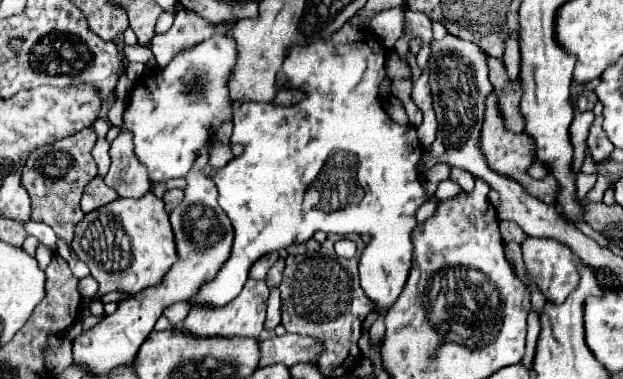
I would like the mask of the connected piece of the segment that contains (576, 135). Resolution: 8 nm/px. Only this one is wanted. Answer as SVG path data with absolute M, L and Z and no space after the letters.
M575 112L575 118L571 122L569 134L571 134L571 144L573 144L573 172L577 174L583 160L585 160L585 150L587 150L587 136L589 136L589 128L593 122L593 112Z

